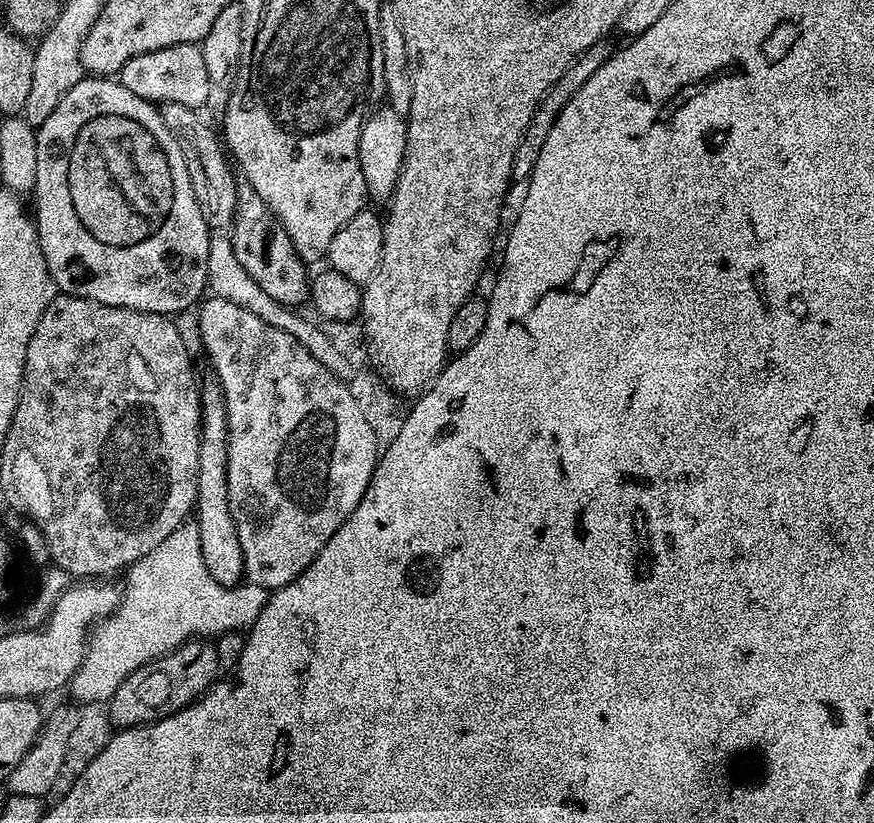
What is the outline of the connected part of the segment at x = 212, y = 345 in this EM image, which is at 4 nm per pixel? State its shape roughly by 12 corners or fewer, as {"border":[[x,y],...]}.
{"border":[[221,296],[198,330],[232,420],[316,408],[336,375]]}

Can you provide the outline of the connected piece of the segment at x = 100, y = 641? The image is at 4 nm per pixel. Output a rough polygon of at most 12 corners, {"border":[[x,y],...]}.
{"border":[[194,522],[130,565],[70,692],[111,700],[199,636],[251,628],[267,588],[214,582]]}

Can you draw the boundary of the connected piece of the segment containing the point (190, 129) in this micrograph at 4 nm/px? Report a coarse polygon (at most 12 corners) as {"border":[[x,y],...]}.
{"border":[[159,105],[209,229],[235,221],[237,179],[193,108]]}

